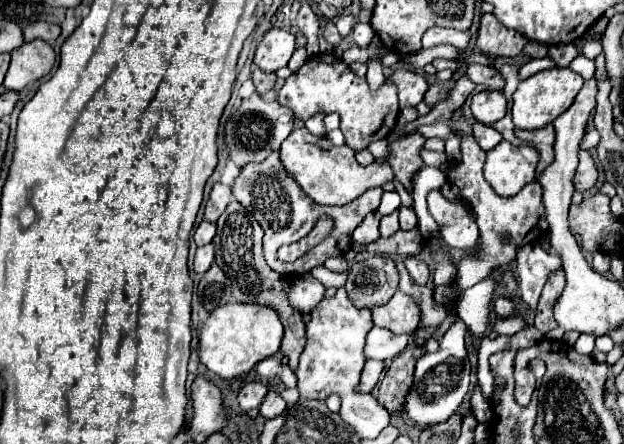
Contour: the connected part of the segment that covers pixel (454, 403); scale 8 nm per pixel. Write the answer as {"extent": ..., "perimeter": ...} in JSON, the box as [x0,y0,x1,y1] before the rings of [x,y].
{"extent":[406,318,472,426],"perimeter":[[[458,318],[444,334],[438,352],[434,354],[424,354],[418,364],[416,364],[416,372],[414,372],[414,386],[406,398],[406,414],[412,422],[420,424],[420,426],[432,426],[438,422],[448,420],[456,408],[462,404],[468,386],[470,386],[470,372],[472,372],[472,364],[466,358],[468,350],[464,344],[464,334],[466,334],[466,326],[464,322]]]}

